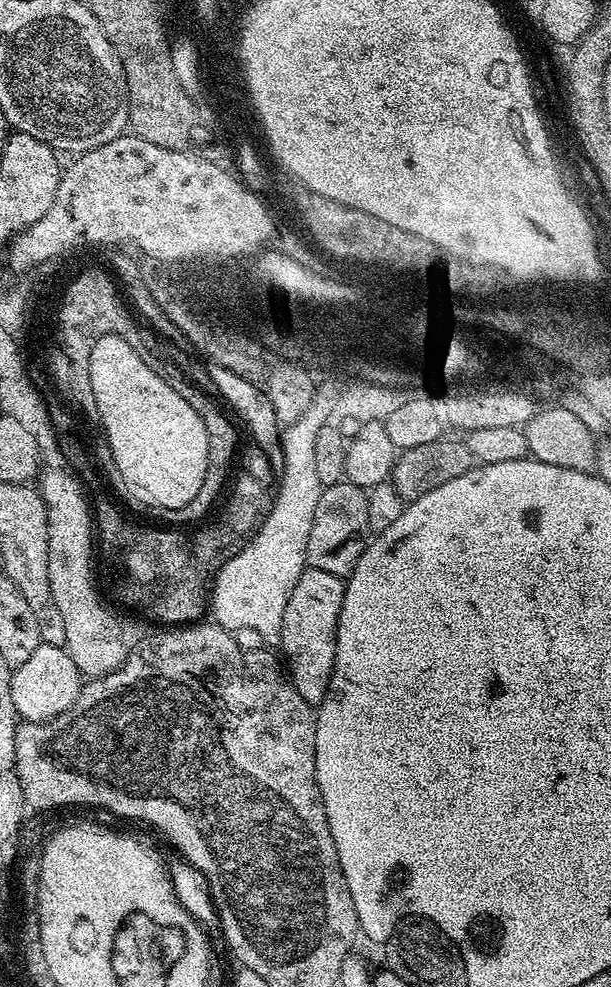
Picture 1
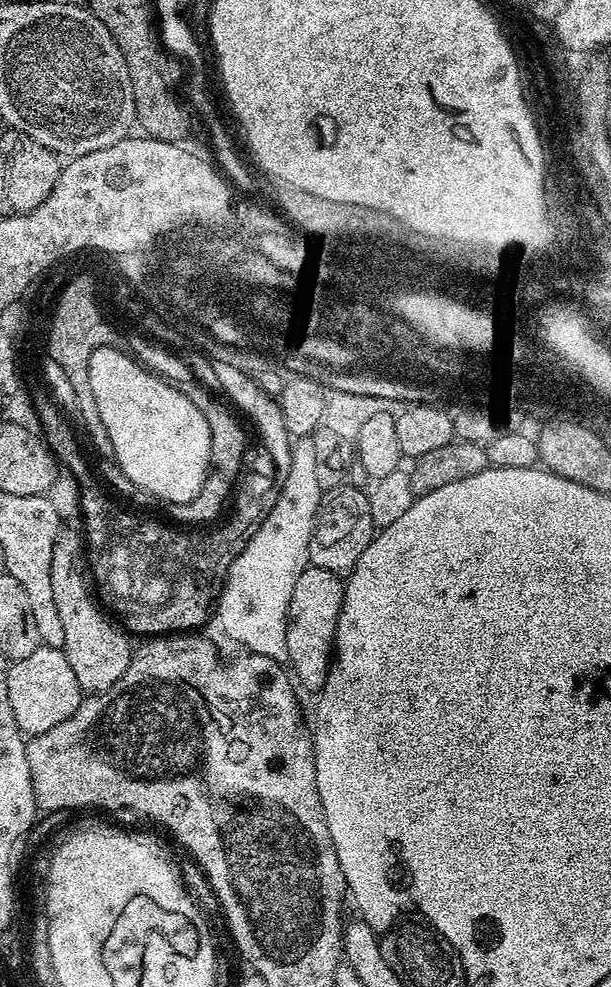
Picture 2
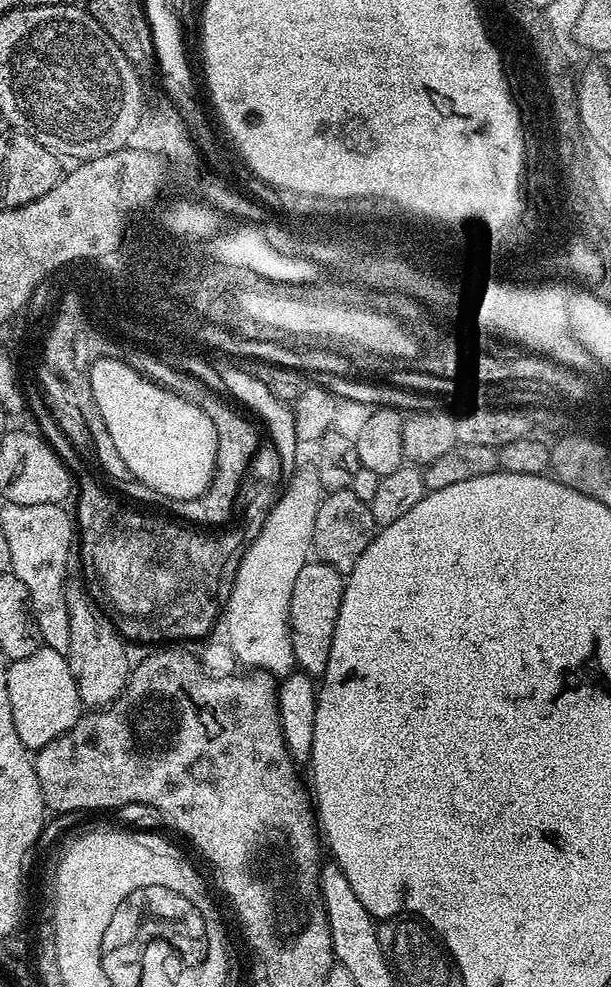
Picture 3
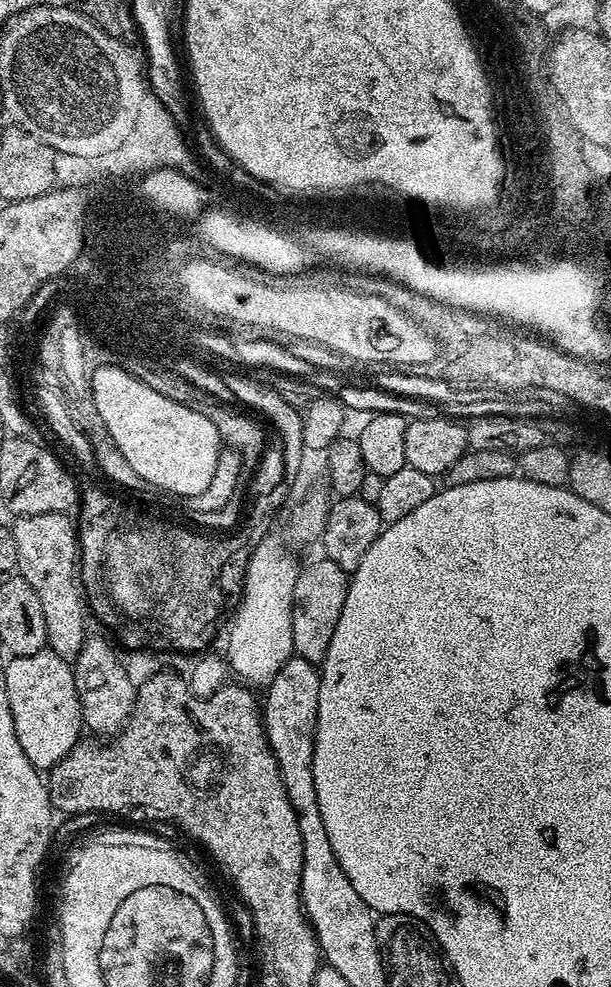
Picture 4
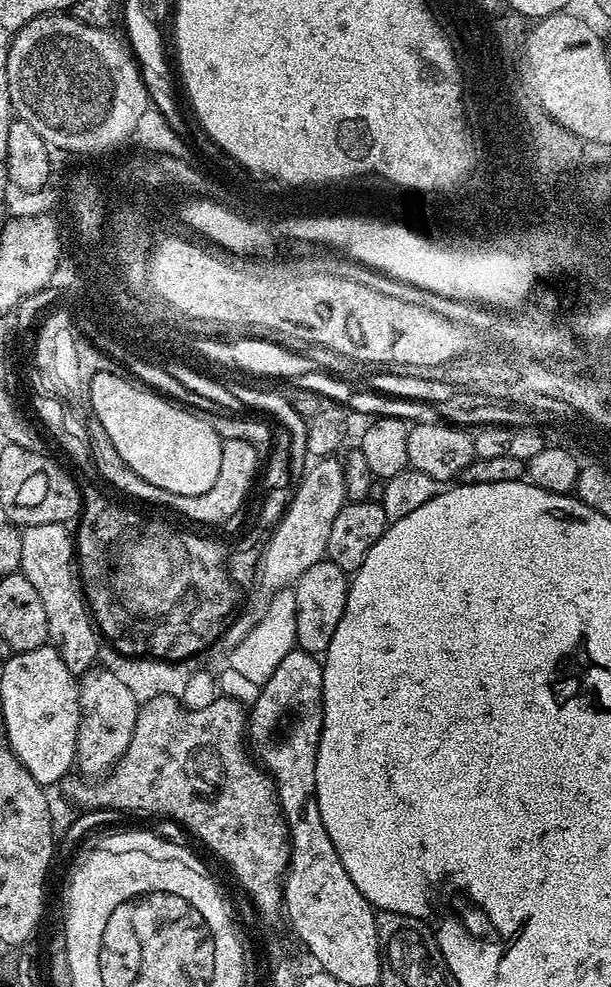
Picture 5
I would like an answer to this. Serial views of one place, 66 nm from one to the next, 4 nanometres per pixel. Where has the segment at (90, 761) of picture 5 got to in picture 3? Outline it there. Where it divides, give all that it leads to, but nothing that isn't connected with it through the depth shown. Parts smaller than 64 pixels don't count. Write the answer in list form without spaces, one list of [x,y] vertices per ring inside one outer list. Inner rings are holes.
[[[69,583],[64,589],[66,610],[70,614],[70,646],[66,655],[74,674],[74,682],[78,686],[81,705],[88,710],[99,710],[107,708],[123,694],[128,685],[130,663],[128,664],[128,652],[124,649],[126,641],[120,635],[117,625],[111,624],[88,601],[88,596],[84,593],[85,585],[80,584]]]

